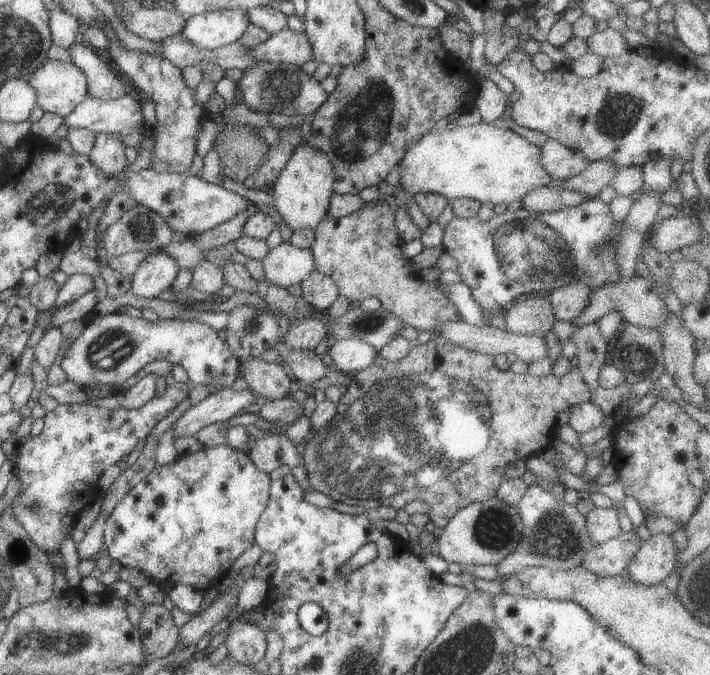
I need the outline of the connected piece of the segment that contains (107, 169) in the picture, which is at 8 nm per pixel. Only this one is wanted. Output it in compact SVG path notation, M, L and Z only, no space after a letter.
M98 133L90 151L91 161L107 175L118 175L126 165L126 144L119 134Z

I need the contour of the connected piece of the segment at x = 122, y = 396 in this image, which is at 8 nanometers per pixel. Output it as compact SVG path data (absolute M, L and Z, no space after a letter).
M150 372L130 389L125 389L120 393L113 392L104 398L96 398L93 404L110 410L121 408L138 410L155 397L156 378L157 376Z

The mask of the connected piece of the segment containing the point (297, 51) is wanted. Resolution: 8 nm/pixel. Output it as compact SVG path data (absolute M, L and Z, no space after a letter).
M284 27L250 50L258 61L288 63L301 67L305 62L313 60L312 49L304 33Z

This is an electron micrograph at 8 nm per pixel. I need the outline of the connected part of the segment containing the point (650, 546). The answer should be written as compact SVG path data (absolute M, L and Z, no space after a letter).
M660 531L641 541L629 565L622 574L641 585L664 582L677 565L678 548L669 533Z

